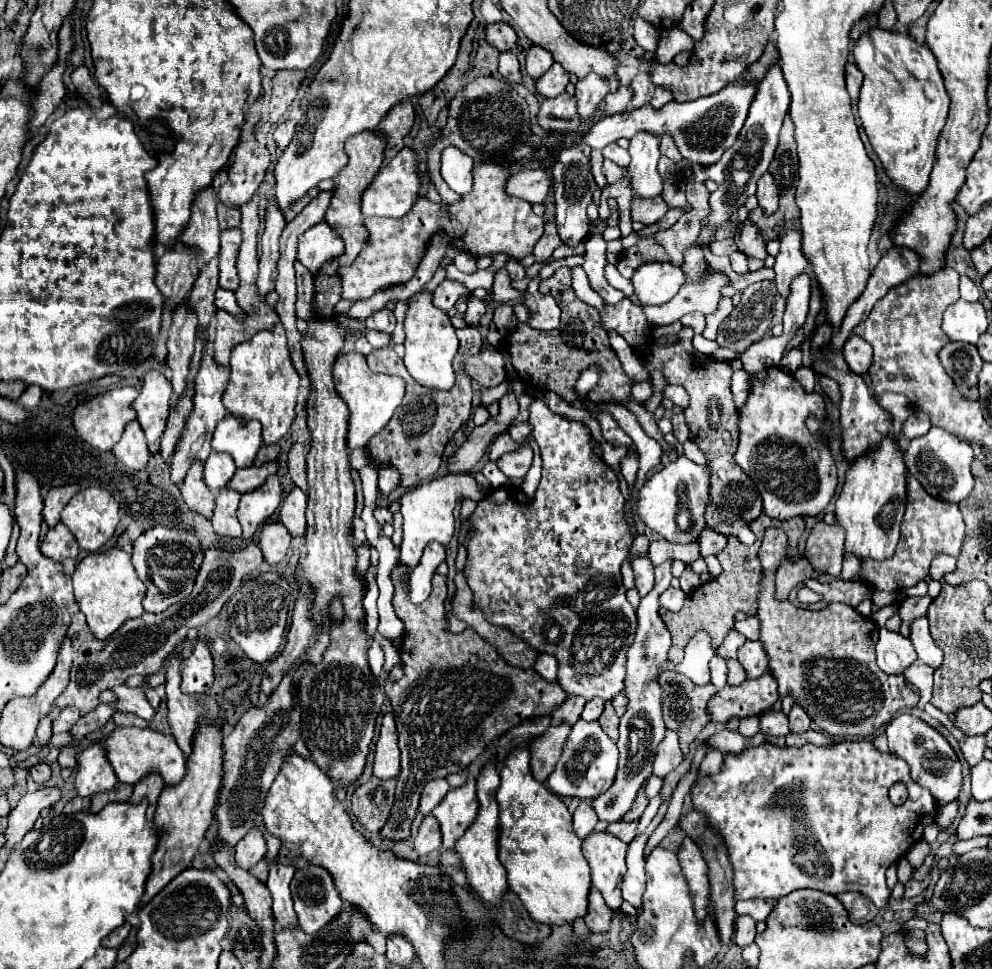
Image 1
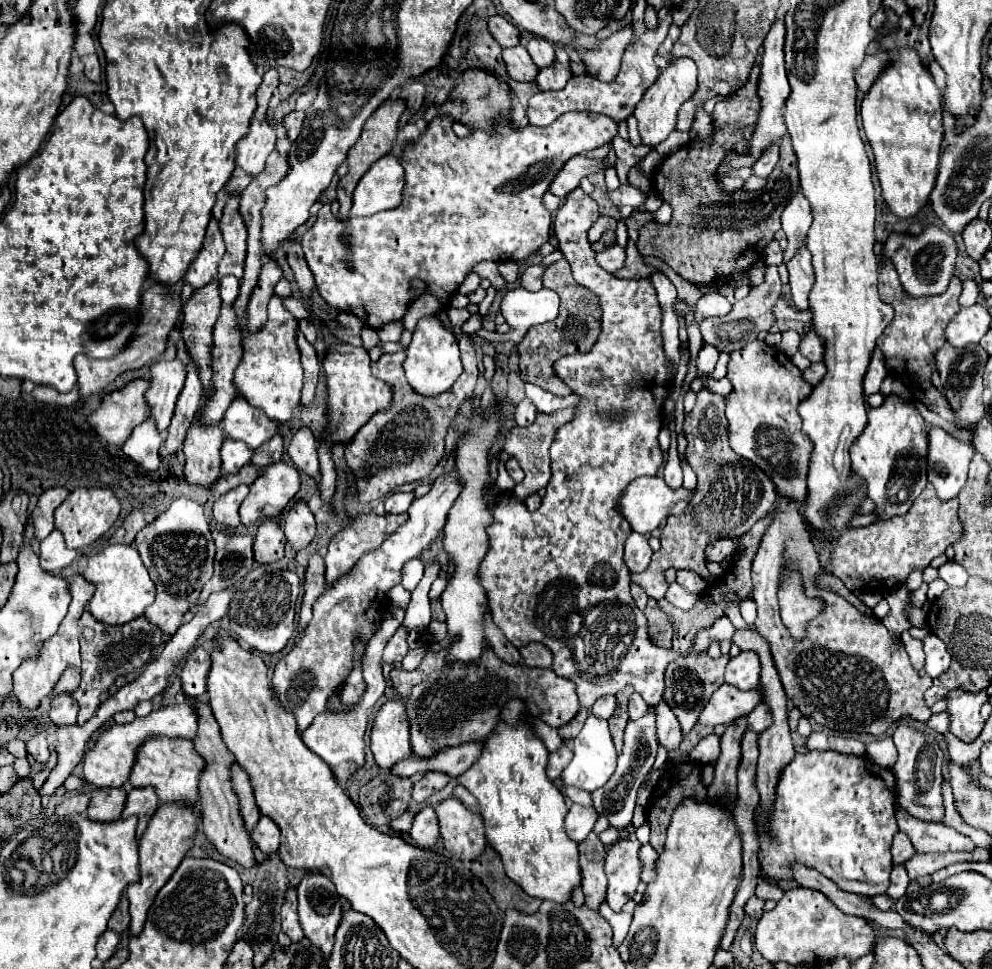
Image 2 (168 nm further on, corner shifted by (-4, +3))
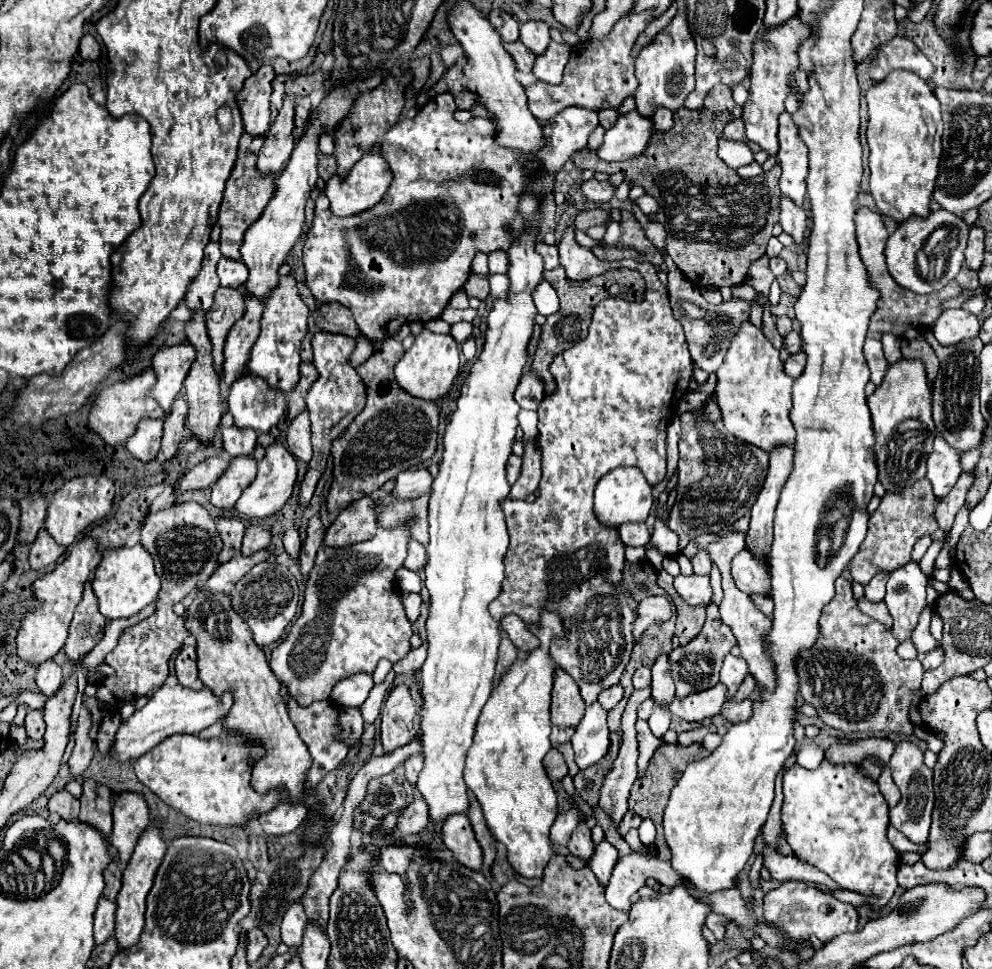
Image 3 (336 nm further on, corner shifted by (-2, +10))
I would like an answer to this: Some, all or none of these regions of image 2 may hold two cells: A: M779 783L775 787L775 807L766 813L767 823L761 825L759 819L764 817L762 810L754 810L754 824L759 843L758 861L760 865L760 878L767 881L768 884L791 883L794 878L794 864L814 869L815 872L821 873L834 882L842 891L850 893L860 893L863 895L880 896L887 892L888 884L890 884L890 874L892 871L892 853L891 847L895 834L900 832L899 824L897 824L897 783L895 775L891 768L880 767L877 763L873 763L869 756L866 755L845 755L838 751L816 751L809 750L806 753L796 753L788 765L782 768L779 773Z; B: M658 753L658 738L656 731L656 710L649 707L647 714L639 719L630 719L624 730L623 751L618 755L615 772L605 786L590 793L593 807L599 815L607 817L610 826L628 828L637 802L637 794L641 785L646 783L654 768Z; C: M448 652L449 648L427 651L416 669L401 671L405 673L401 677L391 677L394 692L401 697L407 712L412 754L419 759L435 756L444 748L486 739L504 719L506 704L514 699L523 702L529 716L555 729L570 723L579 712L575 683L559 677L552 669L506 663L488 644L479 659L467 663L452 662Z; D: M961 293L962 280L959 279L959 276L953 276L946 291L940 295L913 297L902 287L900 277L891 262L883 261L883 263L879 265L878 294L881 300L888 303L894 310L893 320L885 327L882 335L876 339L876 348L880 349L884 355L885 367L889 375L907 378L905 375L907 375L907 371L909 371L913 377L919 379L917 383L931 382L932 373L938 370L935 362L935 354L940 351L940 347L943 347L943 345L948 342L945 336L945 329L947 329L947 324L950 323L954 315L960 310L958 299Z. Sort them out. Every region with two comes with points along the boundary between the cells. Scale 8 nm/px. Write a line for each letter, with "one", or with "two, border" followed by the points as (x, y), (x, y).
A: one
B: one
C: one
D: one

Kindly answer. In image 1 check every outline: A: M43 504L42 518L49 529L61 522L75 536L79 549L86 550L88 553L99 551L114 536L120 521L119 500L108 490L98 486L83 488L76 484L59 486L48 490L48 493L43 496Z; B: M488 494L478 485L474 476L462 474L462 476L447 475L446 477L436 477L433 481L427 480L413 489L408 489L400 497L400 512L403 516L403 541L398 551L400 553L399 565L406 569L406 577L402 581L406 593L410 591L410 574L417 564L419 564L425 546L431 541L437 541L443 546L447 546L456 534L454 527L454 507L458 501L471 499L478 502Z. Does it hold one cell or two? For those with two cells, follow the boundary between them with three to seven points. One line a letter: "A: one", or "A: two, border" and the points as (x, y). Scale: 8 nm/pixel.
A: two, border (81, 488), (60, 510), (60, 521)
B: one

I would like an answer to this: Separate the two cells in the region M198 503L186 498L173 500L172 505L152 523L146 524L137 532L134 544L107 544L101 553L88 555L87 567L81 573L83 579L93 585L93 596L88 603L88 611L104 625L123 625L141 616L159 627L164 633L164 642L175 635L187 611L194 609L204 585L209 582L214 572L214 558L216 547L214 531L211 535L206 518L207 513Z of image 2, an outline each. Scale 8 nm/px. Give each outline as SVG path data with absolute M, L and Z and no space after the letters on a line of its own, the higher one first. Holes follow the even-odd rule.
M186 498L173 500L172 505L152 523L137 532L133 546L147 568L156 588L156 599L145 608L144 616L164 633L164 642L175 635L187 611L194 609L204 585L214 572L216 547L207 513L198 503Z
M107 544L97 555L88 555L87 567L81 573L83 579L93 585L93 596L88 611L104 625L123 625L144 616L145 608L156 599L155 583L132 544Z

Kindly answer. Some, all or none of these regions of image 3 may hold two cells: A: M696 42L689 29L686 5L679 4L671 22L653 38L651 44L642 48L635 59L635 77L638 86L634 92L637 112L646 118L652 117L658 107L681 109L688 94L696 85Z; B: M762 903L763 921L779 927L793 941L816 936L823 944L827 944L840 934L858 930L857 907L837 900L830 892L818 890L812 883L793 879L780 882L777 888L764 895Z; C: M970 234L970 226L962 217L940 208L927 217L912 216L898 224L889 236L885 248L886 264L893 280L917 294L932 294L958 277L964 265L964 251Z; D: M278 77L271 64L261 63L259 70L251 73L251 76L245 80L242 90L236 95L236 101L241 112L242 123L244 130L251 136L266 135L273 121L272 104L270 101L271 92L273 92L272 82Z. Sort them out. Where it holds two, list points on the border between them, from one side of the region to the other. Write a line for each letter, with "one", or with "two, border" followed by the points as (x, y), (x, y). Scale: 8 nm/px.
A: one
B: one
C: one
D: one

